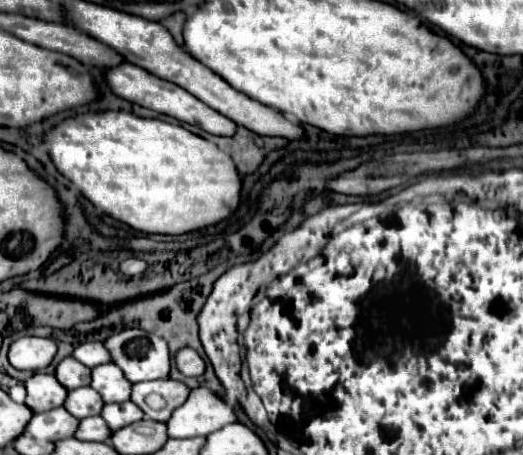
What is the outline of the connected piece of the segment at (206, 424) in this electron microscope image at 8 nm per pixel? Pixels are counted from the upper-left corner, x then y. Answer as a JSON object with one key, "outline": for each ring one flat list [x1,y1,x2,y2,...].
{"outline":[[198,387,190,391,186,403,172,413,166,425,170,437,186,439,198,435,208,437,230,423,236,423,234,407,220,399,212,389]]}

